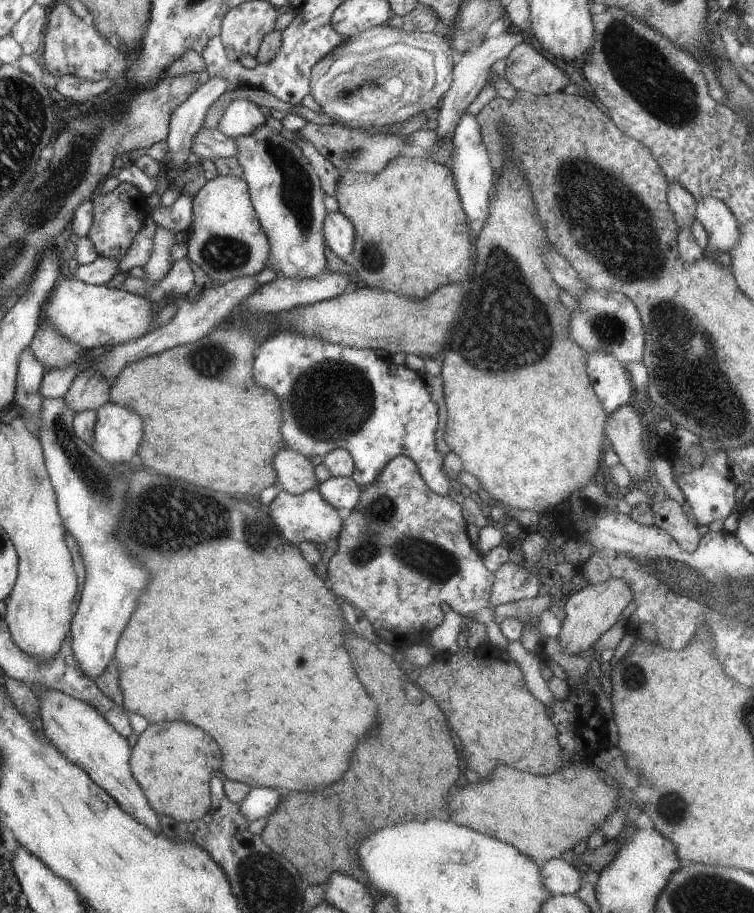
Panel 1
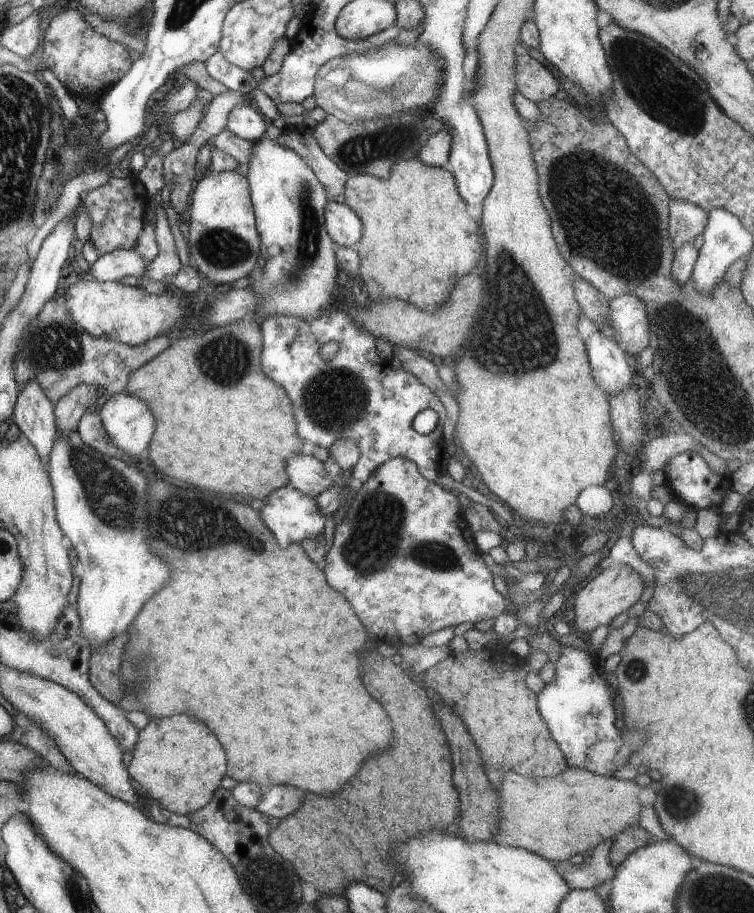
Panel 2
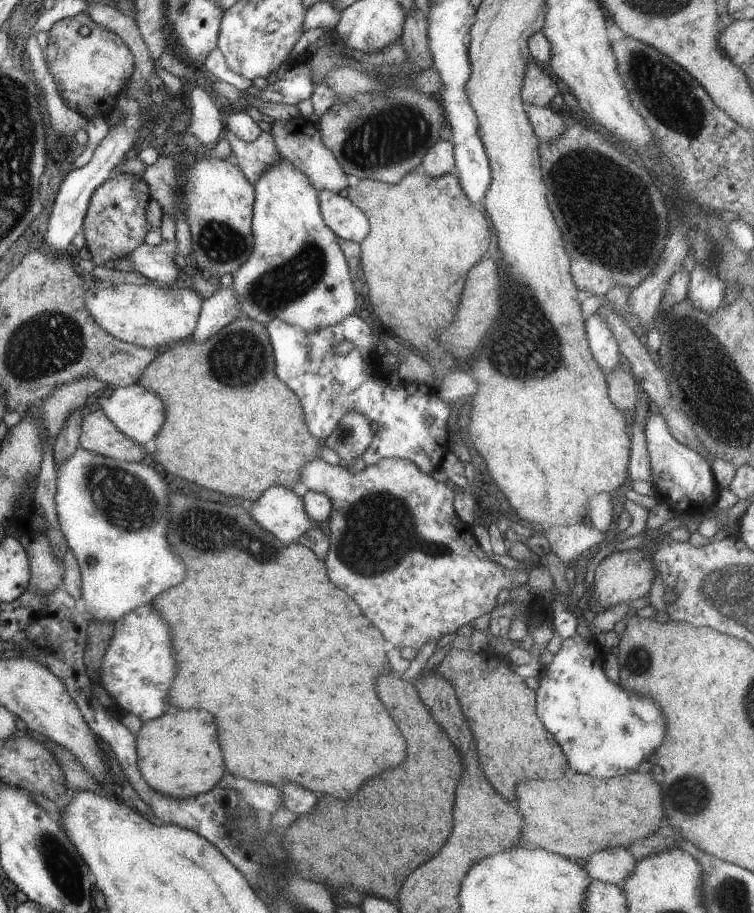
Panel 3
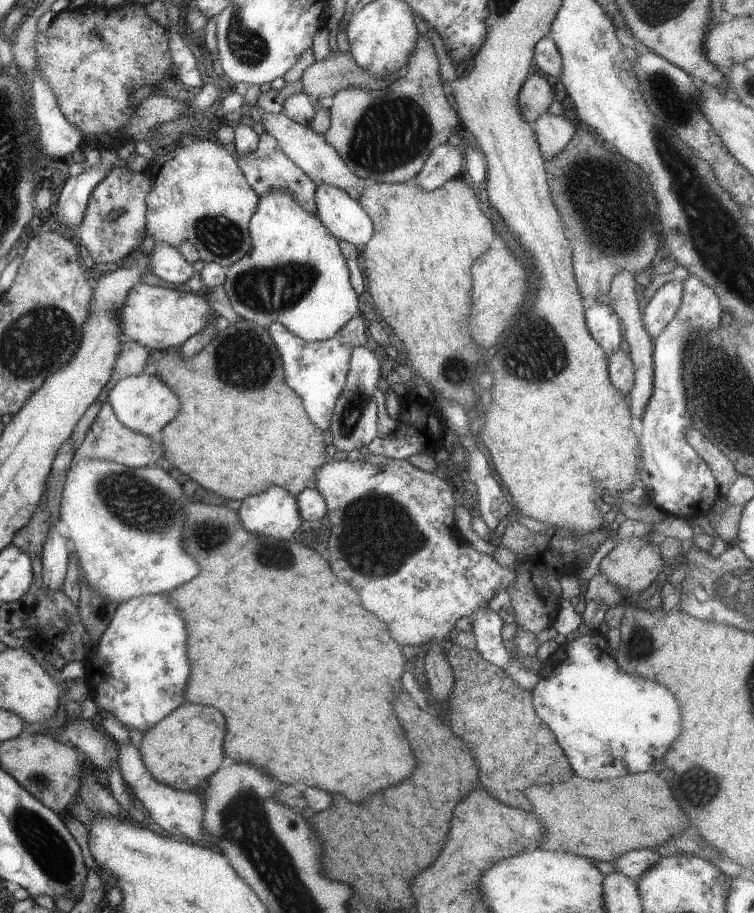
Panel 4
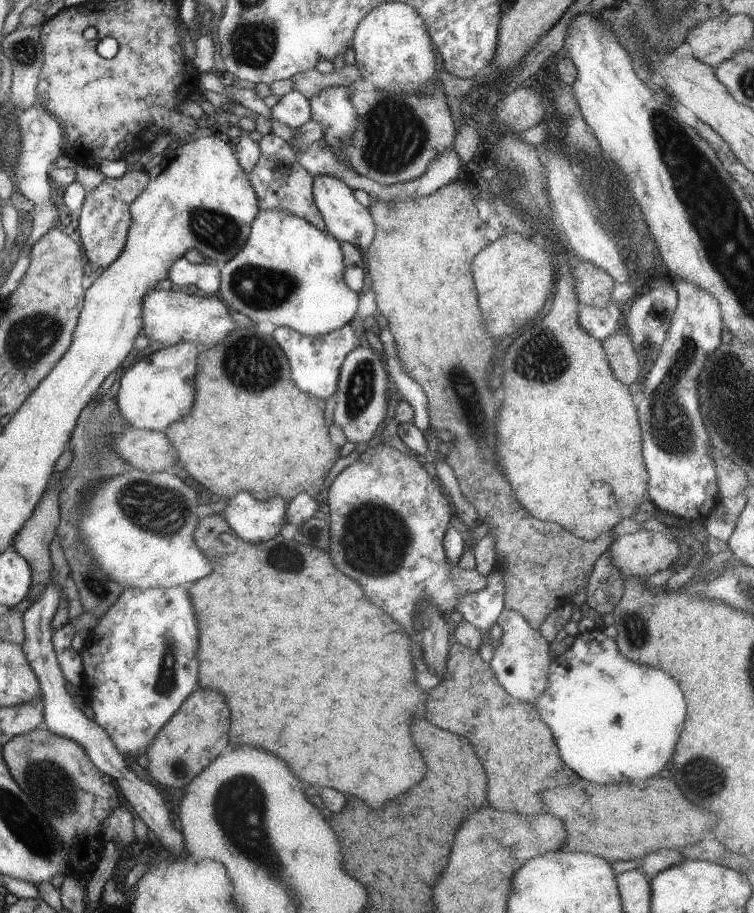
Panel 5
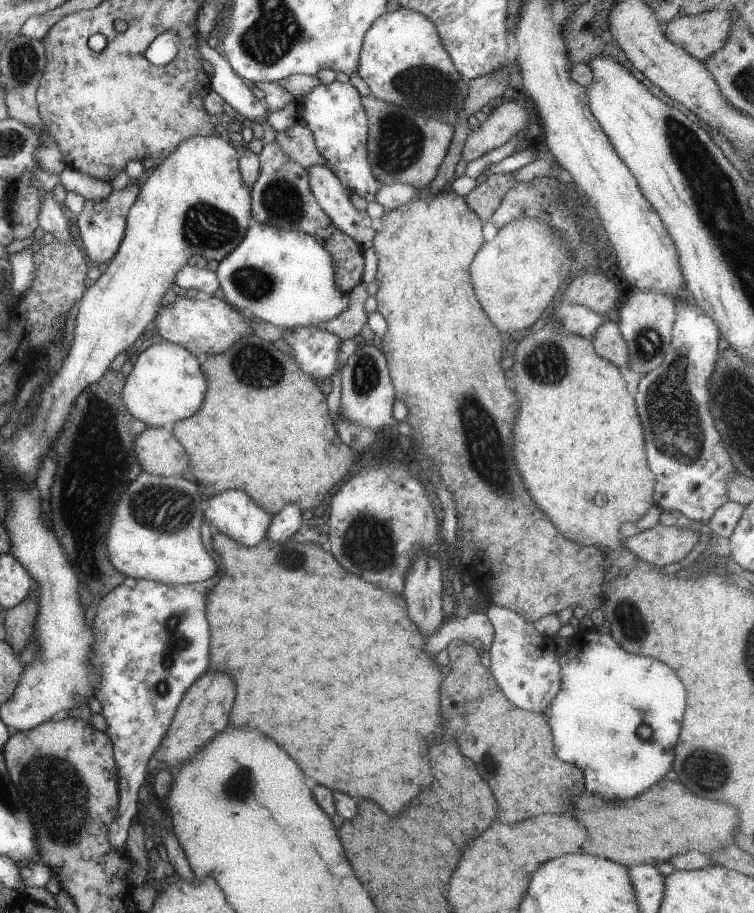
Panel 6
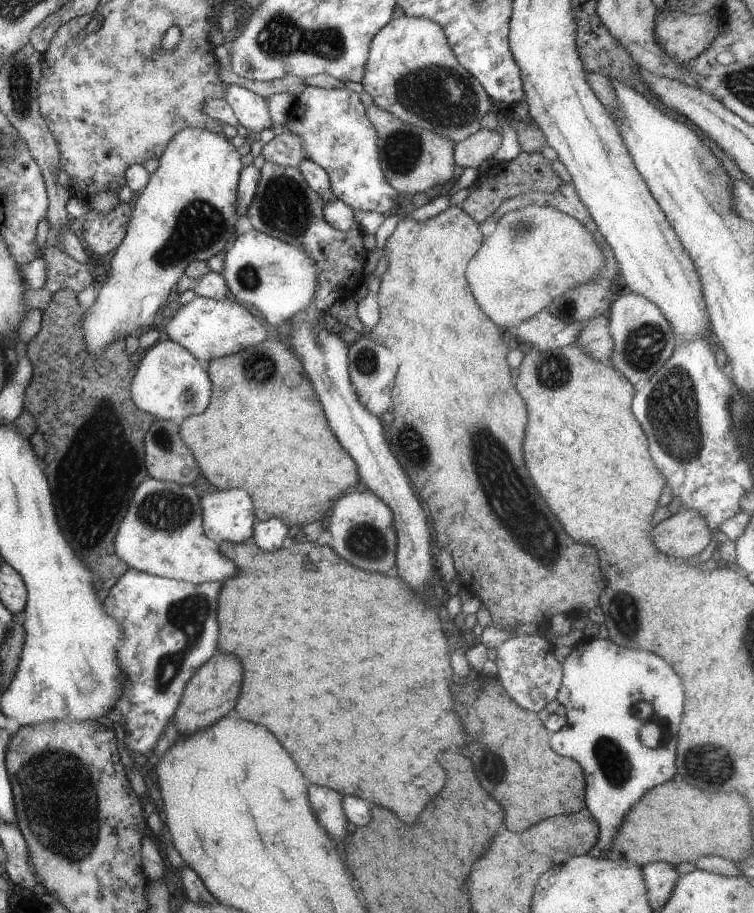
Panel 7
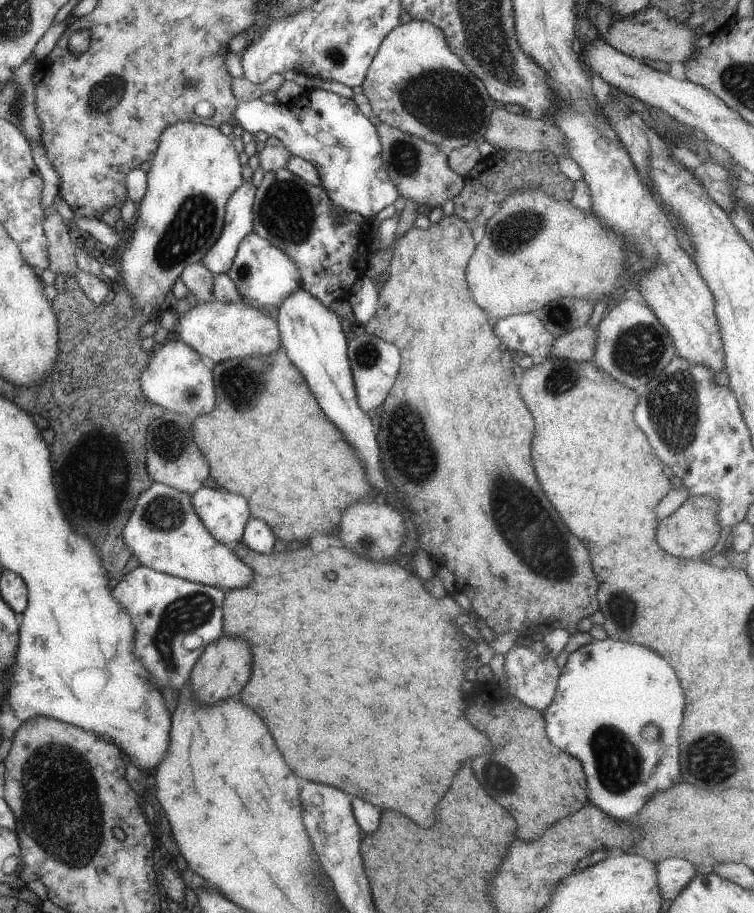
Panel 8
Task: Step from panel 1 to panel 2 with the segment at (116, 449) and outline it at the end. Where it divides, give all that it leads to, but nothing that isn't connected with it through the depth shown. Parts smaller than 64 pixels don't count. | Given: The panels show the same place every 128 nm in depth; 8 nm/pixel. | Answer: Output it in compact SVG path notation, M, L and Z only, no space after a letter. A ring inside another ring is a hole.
M128 392L113 393L98 406L102 424L110 442L128 456L135 457L149 447L154 431L156 430L156 418L154 412L148 408L144 400L136 398Z

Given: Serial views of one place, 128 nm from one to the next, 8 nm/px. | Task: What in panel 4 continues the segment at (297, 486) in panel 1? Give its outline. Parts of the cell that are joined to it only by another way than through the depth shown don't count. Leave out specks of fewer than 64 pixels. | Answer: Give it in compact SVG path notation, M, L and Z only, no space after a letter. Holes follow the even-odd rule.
M354 455L346 461L331 460L324 464L322 468L316 470L316 487L320 494L324 496L328 509L325 520L330 522L331 542L328 543L326 556L330 556L332 572L340 580L346 580L352 588L356 588L364 608L370 610L372 614L376 614L388 626L390 636L402 647L410 644L410 646L417 648L420 644L428 642L428 640L441 640L444 636L448 636L450 630L455 627L460 618L464 618L464 616L470 617L476 610L480 610L482 606L487 606L500 590L514 584L514 580L518 576L514 566L504 568L504 566L496 562L493 556L478 552L468 546L468 543L461 537L460 530L456 526L456 518L454 518L454 510L456 510L455 488L450 487L446 480L439 478L436 474L426 472L422 468L412 465L409 460L394 459L382 455L373 455L369 463L365 463L359 455Z

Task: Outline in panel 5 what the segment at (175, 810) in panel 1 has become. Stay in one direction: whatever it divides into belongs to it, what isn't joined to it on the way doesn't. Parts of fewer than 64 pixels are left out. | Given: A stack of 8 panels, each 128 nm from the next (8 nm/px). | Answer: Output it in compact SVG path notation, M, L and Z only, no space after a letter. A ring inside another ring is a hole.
M196 690L180 705L176 714L156 734L156 740L148 746L148 770L152 778L171 788L184 789L220 752L228 746L230 712L224 698L218 692Z

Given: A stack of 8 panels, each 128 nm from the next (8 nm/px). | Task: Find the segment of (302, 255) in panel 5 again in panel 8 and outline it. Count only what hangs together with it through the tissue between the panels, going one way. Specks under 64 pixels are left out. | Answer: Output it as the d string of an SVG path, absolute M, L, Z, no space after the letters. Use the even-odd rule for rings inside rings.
M254 232L242 239L227 275L235 282L244 301L258 302L264 310L279 308L292 292L302 287L298 264L286 252Z

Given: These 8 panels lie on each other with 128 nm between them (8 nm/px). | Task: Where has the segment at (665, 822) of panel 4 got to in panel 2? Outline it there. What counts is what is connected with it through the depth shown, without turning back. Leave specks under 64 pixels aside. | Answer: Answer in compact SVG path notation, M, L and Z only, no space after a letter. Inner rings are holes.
M567 767L558 776L548 778L524 778L521 774L508 772L504 774L502 786L497 789L500 828L494 836L494 843L520 847L554 862L569 860L574 854L586 855L604 840L616 839L626 828L639 825L642 803L638 795L641 790L642 786L634 780L598 776L578 767Z

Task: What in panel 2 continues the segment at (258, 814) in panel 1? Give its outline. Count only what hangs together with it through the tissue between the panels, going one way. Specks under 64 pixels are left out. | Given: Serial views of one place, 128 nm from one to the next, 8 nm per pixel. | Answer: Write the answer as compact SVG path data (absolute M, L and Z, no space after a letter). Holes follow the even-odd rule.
M274 786L262 795L262 802L258 802L256 810L264 817L286 818L292 812L299 811L303 807L304 800L307 799L306 792L288 788L288 786Z

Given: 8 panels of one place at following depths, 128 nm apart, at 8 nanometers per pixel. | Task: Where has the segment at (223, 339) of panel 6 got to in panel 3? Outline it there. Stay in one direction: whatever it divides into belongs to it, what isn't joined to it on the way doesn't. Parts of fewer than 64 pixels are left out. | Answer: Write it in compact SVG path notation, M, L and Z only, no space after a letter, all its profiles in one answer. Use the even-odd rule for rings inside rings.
M89 280L84 306L94 322L118 340L141 347L164 349L188 340L196 328L203 298L192 289L160 288L150 283L113 285Z

